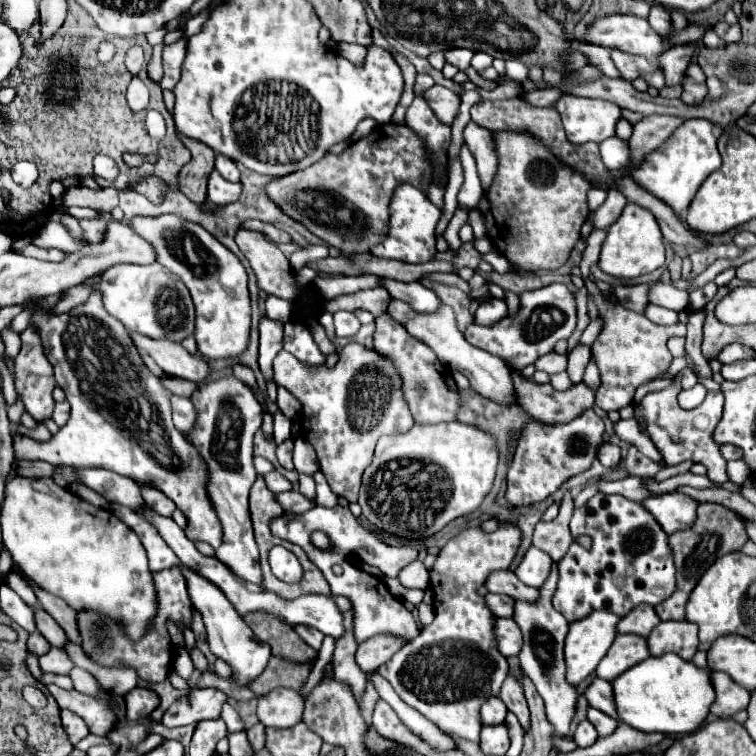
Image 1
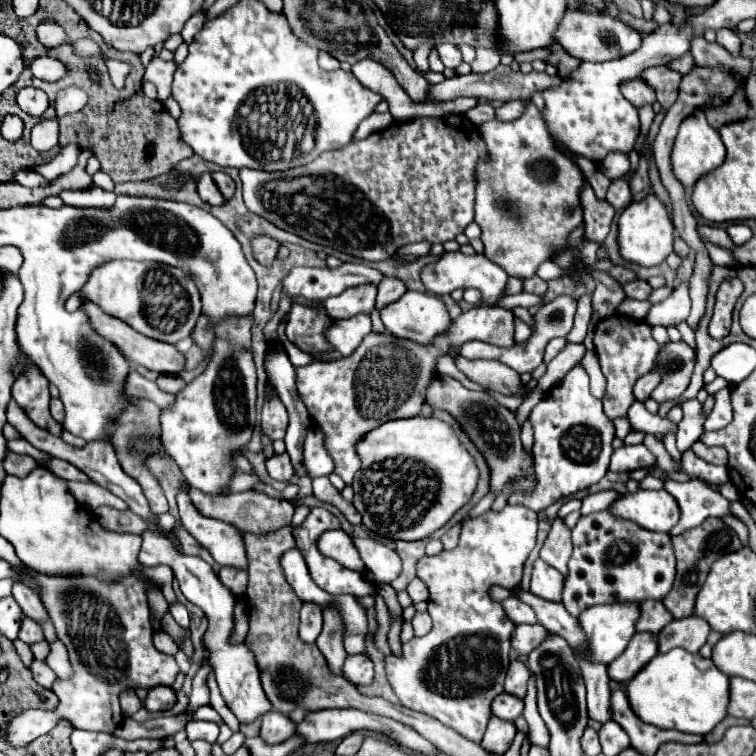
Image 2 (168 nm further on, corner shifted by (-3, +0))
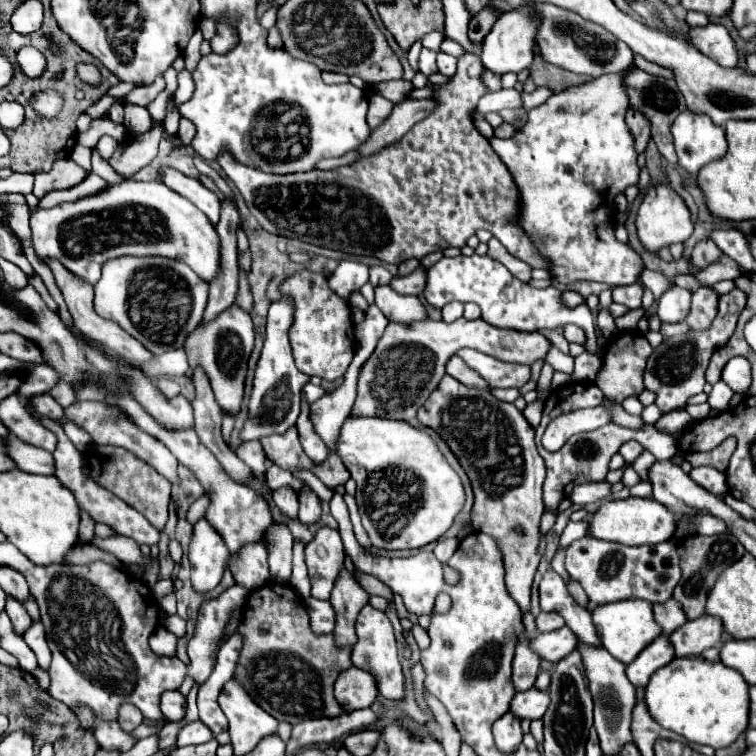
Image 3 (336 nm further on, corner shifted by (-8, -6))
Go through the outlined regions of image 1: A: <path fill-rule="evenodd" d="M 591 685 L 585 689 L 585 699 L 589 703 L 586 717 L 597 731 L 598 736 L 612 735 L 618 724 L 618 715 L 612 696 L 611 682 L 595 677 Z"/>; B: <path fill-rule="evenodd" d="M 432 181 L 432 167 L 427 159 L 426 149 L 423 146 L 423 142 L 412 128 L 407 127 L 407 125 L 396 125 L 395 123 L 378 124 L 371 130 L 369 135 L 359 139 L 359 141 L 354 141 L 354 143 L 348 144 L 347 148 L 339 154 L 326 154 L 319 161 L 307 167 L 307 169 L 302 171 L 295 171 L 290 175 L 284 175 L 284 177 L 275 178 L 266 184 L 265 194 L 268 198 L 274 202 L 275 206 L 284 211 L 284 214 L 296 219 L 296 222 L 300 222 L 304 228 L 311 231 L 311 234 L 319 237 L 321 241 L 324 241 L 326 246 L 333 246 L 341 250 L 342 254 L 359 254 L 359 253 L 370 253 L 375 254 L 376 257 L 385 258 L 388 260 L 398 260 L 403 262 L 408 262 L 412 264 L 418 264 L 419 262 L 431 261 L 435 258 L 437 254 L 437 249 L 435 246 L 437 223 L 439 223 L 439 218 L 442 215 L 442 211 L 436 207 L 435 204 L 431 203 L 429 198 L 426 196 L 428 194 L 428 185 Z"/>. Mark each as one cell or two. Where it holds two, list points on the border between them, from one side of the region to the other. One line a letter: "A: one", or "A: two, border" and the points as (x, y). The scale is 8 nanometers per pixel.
A: two, border (590, 706), (613, 716), (617, 720)
B: two, border (425, 194), (410, 182), (402, 182), (393, 191), (388, 202), (387, 230), (371, 251)

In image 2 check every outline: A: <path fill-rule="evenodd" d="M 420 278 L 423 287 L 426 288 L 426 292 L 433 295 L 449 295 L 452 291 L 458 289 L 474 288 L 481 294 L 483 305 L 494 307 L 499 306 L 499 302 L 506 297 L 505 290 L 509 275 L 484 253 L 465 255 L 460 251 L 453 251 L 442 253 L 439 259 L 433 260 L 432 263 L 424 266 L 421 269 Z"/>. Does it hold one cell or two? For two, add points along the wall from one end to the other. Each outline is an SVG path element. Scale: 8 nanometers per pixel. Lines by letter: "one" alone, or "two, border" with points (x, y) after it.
A: one

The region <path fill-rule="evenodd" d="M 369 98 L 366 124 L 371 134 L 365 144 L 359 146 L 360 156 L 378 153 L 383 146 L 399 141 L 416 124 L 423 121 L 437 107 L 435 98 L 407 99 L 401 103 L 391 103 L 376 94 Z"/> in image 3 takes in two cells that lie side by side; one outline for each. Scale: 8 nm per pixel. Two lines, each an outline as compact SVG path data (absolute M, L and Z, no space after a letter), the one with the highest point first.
M376 94L369 98L369 110L367 113L366 124L370 127L370 130L376 129L391 115L393 111L394 103L385 99L385 97Z
M431 97L407 99L394 104L391 115L379 127L372 129L365 144L359 146L360 156L365 157L366 154L378 153L383 146L399 141L400 137L407 134L435 110L436 103L436 99Z

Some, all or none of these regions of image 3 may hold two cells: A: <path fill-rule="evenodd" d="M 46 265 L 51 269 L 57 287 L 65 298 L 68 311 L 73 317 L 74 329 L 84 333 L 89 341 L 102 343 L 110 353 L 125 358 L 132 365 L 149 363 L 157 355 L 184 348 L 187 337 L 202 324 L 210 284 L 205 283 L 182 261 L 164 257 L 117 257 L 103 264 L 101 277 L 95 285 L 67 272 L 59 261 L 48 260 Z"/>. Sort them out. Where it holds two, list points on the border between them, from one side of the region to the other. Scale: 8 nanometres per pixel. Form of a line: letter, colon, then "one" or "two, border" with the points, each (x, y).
A: two, border (94, 285), (94, 310), (100, 316), (113, 320), (156, 355)

